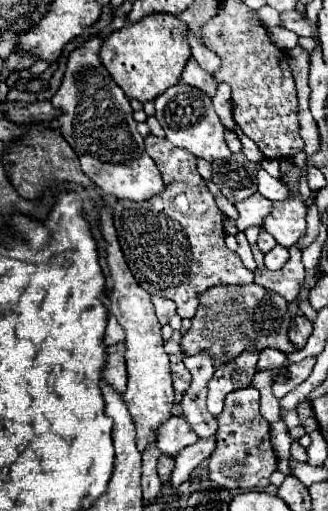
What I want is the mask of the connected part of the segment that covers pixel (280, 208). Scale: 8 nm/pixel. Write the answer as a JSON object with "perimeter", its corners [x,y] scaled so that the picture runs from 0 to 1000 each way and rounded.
{"perimeter":[[[933,339],[909,346],[909,382],[841,393],[829,401],[829,417],[805,429],[799,444],[866,483],[902,479],[933,460],[933,397],[927,389],[945,382]]]}

